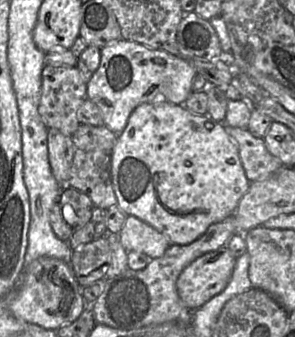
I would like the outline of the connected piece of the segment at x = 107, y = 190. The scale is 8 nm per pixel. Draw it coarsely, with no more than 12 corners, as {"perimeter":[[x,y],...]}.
{"perimeter":[[81,124],[68,186],[94,206],[117,204],[111,158],[118,135]]}

